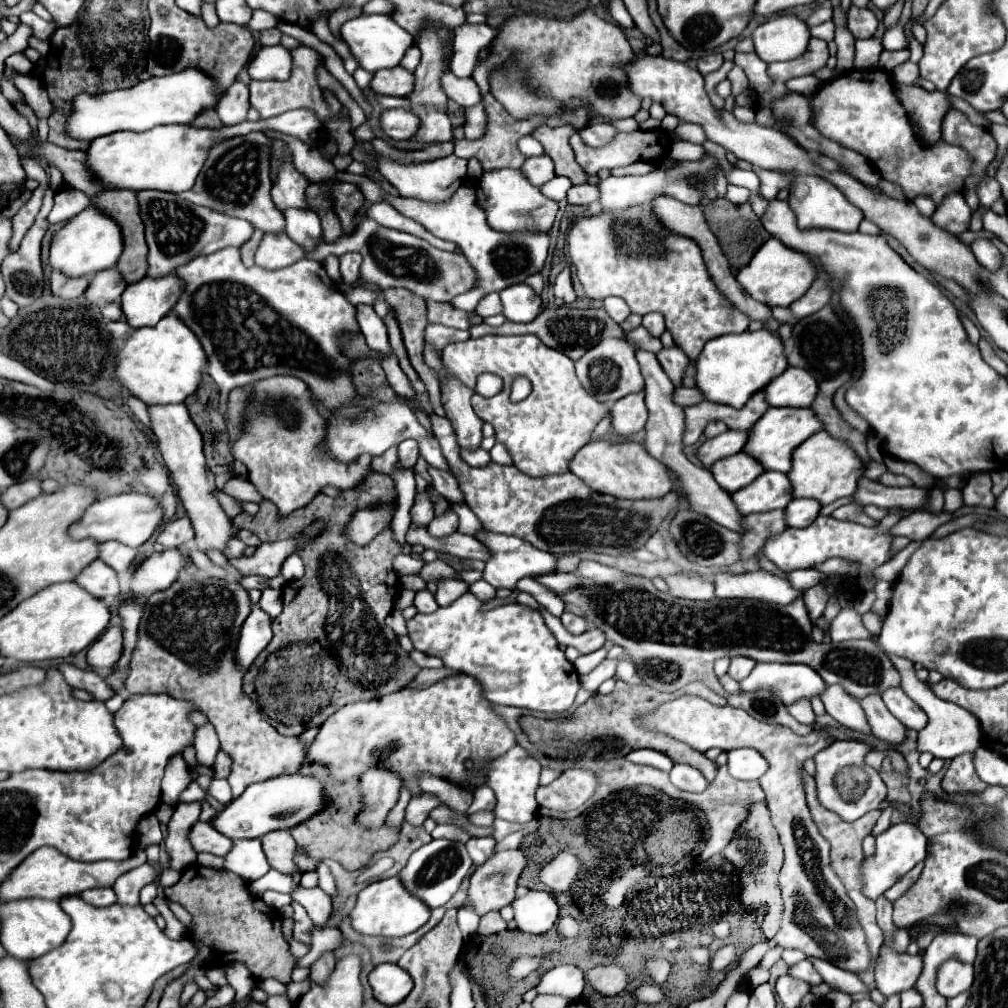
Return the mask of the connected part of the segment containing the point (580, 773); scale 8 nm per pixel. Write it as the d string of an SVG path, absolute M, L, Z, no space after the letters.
M568 769L550 785L538 787L536 801L540 807L548 807L554 811L572 811L592 797L596 785L598 779L592 771Z

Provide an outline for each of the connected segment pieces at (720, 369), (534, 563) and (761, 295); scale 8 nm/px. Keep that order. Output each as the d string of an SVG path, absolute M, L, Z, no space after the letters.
M760 329L730 333L708 341L694 365L698 371L696 373L698 389L704 393L708 401L740 409L756 391L762 391L772 379L786 371L788 359L784 355L784 343L778 331Z
M482 529L480 533L476 533L476 539L482 541L490 549L490 559L486 561L484 579L494 589L502 589L502 587L504 589L514 589L518 579L522 579L526 575L546 575L546 573L556 571L556 557L552 553L532 547L528 541L524 541L520 537L500 535L500 533L492 533L492 531Z
M770 237L752 257L752 261L740 269L740 273L736 275L736 279L740 281L740 285L760 303L766 303L768 307L788 307L790 303L794 303L796 299L800 299L808 287L812 285L812 281L818 277L818 267L816 263L812 263L812 259L808 259L808 255L798 253L796 249L786 247L784 243L780 243L776 237Z

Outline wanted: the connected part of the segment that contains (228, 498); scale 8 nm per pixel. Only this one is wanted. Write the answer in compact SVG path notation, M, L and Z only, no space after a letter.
M218 491L216 493L216 497L220 499L220 505L224 507L224 511L226 511L226 515L228 517L236 517L240 511L242 511L242 507L240 507L240 501L238 499L234 499L232 495L228 495L228 493L224 493L224 491Z

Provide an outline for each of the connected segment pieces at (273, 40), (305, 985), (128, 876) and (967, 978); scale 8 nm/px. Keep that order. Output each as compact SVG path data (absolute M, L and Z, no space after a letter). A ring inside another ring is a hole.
M274 27L274 29L266 29L260 33L260 45L278 45L280 43L282 33Z
M307 978L303 982L294 983L287 985L287 994L289 995L290 999L297 1000L298 997L301 997L304 995L311 987L311 979ZM289 986L289 990L288 990Z
M162 849L158 867L152 867L150 863L144 863L140 867L124 873L112 887L118 895L118 903L120 905L138 905L140 889L148 883L154 883L162 875L162 871L166 871L166 869L168 869L168 853Z
M950 959L940 967L936 987L938 987L940 995L944 995L946 999L952 999L952 997L964 993L966 989L970 989L972 981L974 981L972 965Z

